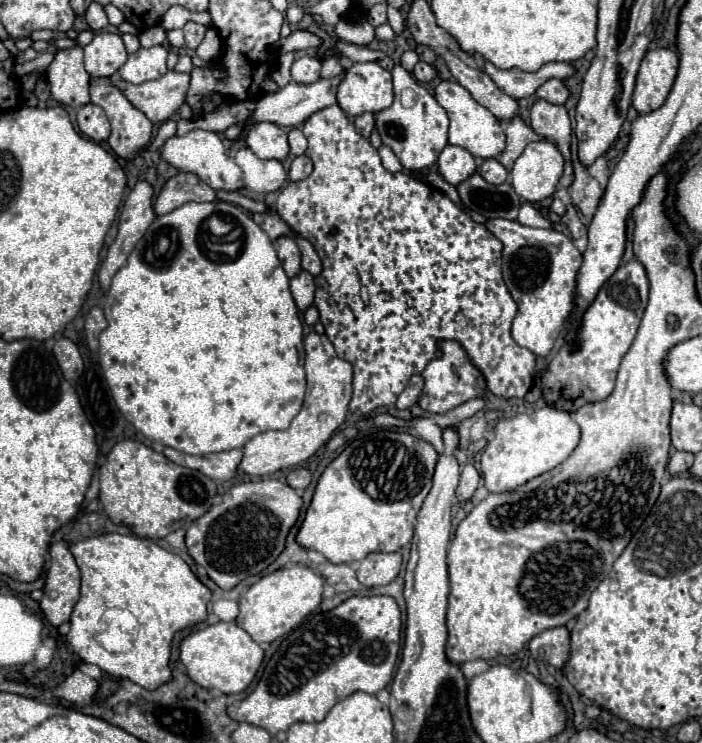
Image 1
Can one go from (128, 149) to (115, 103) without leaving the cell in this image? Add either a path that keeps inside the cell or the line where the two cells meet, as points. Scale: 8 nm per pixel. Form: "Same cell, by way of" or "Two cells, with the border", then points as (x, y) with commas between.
Same cell, by way of (134, 140), (130, 121)

